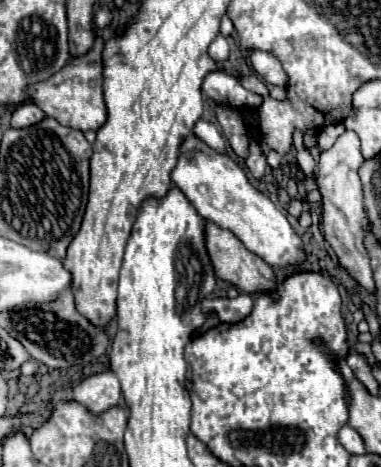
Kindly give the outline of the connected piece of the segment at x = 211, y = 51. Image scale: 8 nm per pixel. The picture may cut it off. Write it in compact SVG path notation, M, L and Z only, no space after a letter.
M221 34L218 35L208 48L208 54L215 61L224 61L229 57L229 45Z

